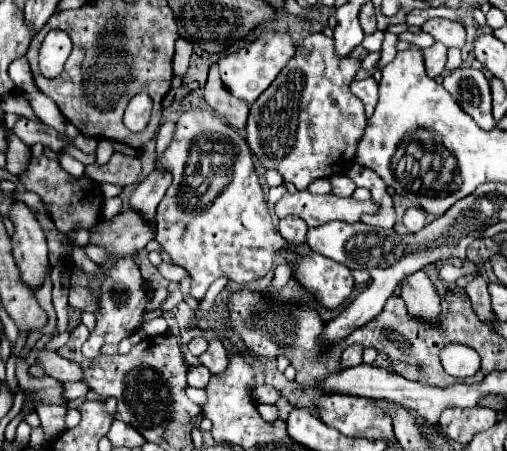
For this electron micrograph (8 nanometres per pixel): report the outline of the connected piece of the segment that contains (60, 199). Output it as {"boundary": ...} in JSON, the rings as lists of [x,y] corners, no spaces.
{"boundary":[[[46,155],[34,157],[28,171],[20,175],[20,181],[24,183],[26,191],[34,191],[40,195],[40,199],[48,205],[50,217],[56,223],[58,231],[70,233],[76,227],[90,227],[100,217],[100,209],[104,203],[100,183],[92,181],[90,177],[72,177],[68,175],[56,159],[48,159]]]}

